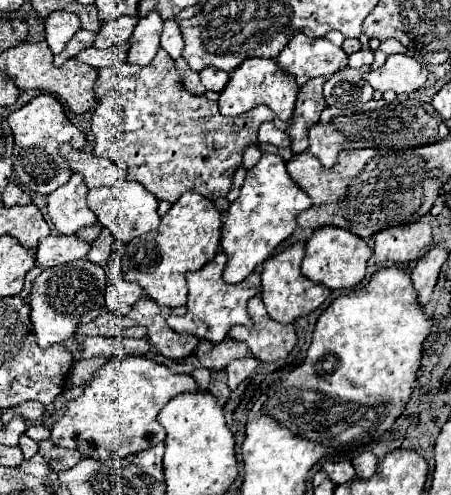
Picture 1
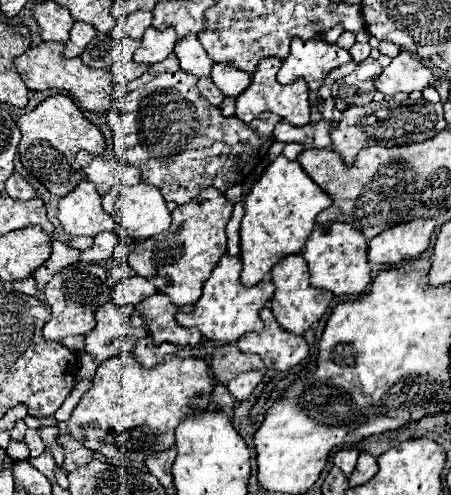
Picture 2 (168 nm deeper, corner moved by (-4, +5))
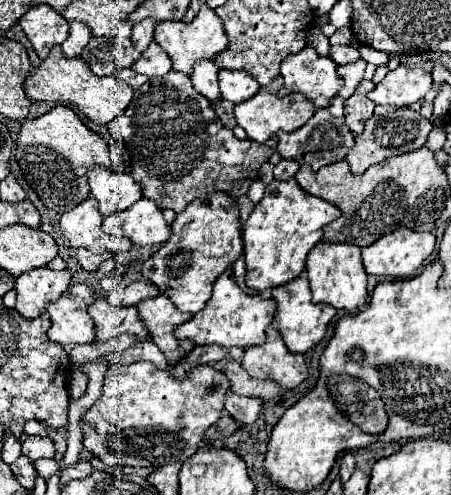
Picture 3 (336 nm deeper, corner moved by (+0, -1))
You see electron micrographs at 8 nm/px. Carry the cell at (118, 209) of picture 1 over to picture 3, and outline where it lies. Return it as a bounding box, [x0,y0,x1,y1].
[102,198,170,246]

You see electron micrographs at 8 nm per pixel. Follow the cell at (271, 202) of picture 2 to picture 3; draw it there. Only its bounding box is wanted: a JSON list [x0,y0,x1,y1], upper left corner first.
[242,178,340,290]

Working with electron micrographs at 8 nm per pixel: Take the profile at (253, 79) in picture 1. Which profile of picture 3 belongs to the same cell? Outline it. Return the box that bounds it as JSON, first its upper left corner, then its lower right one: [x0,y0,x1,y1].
[234,76,314,142]

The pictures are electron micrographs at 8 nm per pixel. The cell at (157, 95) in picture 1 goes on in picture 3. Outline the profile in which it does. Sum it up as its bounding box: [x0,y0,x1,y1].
[110,70,276,214]

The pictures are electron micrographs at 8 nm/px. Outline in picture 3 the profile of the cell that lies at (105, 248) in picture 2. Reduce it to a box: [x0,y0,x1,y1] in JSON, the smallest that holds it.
[78,248,112,270]

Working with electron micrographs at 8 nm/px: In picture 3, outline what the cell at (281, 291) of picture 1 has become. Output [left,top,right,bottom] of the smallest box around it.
[272,276,336,352]

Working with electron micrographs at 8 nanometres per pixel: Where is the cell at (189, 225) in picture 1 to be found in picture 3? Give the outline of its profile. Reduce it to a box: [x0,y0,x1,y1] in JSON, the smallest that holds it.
[142,192,242,314]

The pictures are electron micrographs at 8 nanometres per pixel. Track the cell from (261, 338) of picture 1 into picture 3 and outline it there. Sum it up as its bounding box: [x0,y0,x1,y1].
[240,326,308,390]

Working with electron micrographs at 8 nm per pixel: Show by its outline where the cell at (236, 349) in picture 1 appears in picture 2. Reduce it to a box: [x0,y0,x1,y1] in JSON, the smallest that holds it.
[212,344,264,384]

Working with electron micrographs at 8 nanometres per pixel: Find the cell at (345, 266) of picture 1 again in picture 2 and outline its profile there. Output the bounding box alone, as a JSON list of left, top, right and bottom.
[302,224,370,296]

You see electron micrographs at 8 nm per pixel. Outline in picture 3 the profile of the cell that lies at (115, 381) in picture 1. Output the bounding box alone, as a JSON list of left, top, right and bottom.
[82,362,228,466]

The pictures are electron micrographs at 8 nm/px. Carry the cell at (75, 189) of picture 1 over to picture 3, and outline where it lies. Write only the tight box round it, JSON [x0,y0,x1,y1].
[60,196,126,252]

